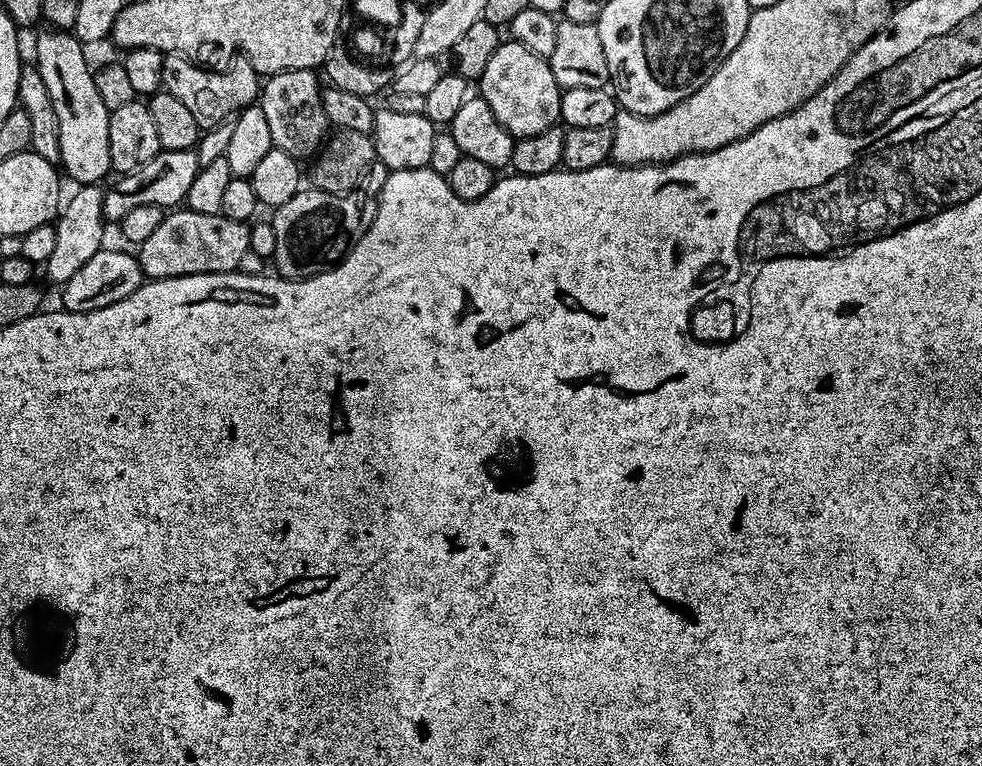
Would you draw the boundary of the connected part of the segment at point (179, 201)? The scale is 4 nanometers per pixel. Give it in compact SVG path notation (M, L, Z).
M161 150L149 164L143 164L136 172L129 172L113 179L104 193L104 219L118 222L134 206L143 204L159 204L165 210L175 209L183 205L188 198L190 185L200 169L199 158L193 150Z

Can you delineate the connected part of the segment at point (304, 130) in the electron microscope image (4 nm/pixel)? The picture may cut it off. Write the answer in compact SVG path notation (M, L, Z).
M310 68L276 72L263 81L258 97L262 114L266 114L266 123L270 126L273 145L297 158L315 157L330 132L328 115L322 106L322 80L320 84L316 75Z

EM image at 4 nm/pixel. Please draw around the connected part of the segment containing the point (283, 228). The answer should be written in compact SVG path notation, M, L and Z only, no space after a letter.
M309 187L274 209L270 216L275 235L271 263L276 264L283 279L311 280L319 272L343 261L354 244L352 231L356 228L356 204L352 200L355 199L332 196L329 192Z

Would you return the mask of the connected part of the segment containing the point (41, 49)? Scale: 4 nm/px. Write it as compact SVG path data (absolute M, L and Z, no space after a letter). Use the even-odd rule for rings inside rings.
M44 31L48 32L42 33L36 40L34 63L42 74L42 82L46 82L50 102L54 102L54 110L58 114L60 164L66 176L68 171L69 178L77 180L77 185L100 184L107 181L112 172L108 137L110 110L98 95L98 86L94 86L93 69L88 69L88 60L84 57L85 45L71 31Z

